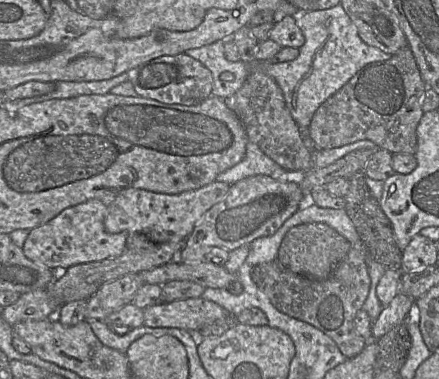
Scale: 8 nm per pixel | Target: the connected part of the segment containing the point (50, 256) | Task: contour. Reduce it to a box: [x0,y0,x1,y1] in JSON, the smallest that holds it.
[22,199,128,271]

